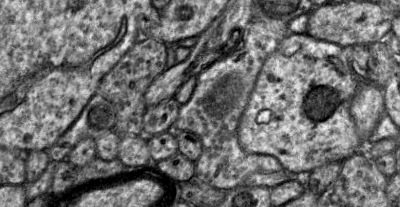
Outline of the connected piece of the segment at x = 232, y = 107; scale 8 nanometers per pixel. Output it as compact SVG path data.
M251 19L239 46L197 76L192 96L187 103L180 105L173 125L175 133L189 131L201 140L202 153L195 161L196 180L219 190L231 190L243 185L244 179L252 173L284 169L272 155L245 151L239 142L238 126L264 61L289 32L288 23L283 21Z

